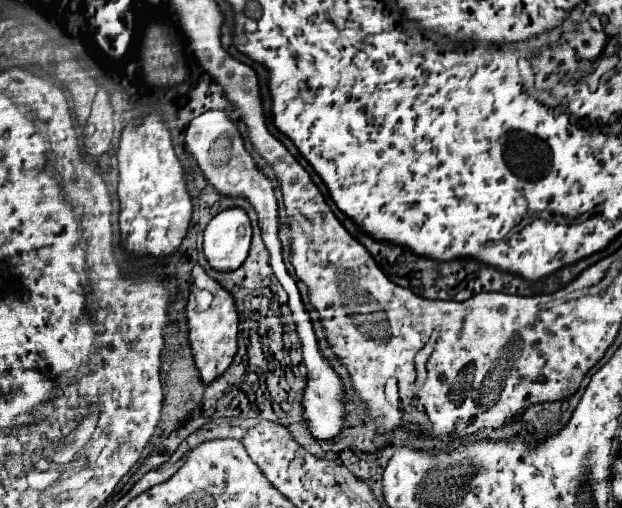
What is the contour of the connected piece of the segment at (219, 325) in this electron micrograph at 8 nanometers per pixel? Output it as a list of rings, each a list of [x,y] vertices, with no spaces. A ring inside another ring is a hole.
[[[196,264],[192,270],[192,284],[194,288],[206,288],[214,294],[212,306],[204,312],[196,310],[196,296],[190,294],[186,312],[188,312],[188,328],[190,328],[190,346],[192,346],[192,354],[194,354],[194,362],[200,370],[200,378],[204,384],[212,382],[214,378],[218,378],[220,374],[226,372],[226,368],[232,364],[232,358],[236,354],[238,348],[238,324],[240,324],[240,314],[236,310],[234,304],[234,296],[222,288],[212,276],[206,274],[206,270]]]

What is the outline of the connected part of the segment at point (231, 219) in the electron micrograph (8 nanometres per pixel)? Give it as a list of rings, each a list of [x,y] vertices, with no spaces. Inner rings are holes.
[[[234,206],[218,212],[204,230],[204,254],[214,270],[236,270],[248,256],[252,226],[248,214]]]

